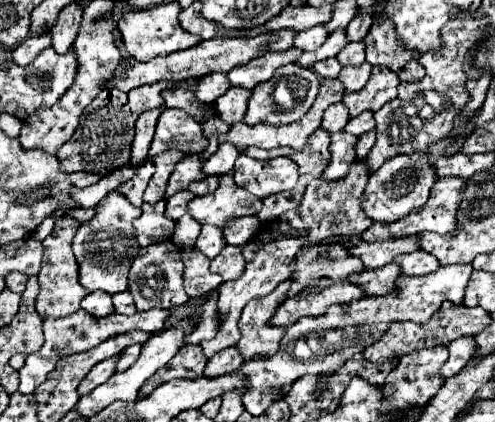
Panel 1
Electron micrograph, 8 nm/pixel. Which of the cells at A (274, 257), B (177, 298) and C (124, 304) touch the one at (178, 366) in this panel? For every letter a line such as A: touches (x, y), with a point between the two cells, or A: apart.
A: touches (203, 351)
B: apart
C: apart

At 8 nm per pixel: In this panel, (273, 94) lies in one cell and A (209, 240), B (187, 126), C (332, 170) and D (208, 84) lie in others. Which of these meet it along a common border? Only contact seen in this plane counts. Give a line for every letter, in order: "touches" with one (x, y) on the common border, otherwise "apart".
A: apart
B: apart
C: apart
D: apart

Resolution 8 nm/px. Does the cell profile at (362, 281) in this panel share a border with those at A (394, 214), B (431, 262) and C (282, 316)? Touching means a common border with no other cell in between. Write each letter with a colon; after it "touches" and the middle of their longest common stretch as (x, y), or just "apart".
A: apart
B: touches (398, 266)
C: touches (357, 286)

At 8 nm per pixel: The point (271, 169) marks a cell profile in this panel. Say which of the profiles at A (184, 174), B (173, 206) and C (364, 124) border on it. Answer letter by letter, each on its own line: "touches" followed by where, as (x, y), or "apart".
A: apart
B: apart
C: apart

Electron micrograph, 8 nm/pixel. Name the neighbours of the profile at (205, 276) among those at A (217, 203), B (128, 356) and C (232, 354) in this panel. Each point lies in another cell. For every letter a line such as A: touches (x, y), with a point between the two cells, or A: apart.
A: apart
B: apart
C: apart

